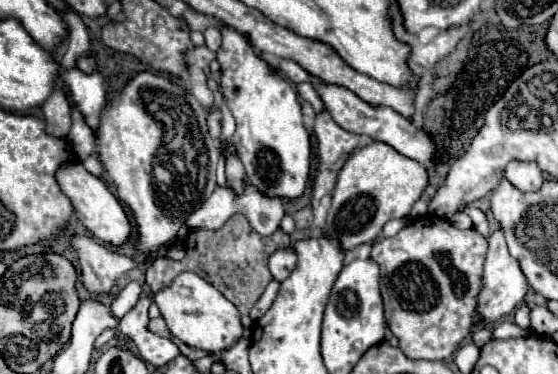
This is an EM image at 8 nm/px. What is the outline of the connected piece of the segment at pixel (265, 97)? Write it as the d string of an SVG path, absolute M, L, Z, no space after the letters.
M221 26L221 34L223 44L217 52L223 70L221 92L237 122L233 140L245 166L247 180L269 198L295 200L303 196L311 172L311 142L303 126L297 94L253 52L243 34L227 26Z

